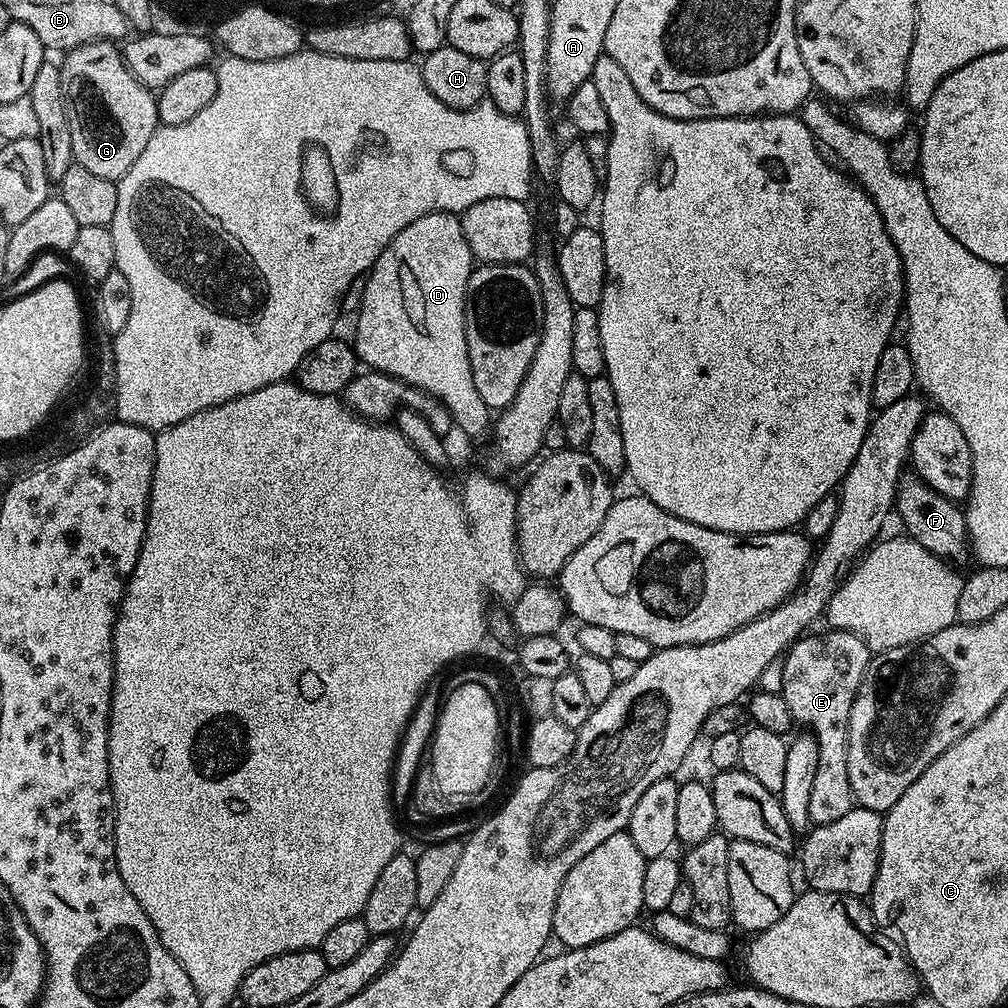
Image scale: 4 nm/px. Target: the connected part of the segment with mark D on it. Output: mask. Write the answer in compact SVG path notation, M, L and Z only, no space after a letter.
M435 212L434 214L426 214L422 218L418 218L416 224L406 226L406 230L398 233L388 243L386 250L382 250L382 254L376 259L374 270L367 273L368 289L360 296L360 313L356 316L356 324L360 327L360 337L354 340L356 359L361 365L367 366L371 371L384 372L387 376L405 380L408 384L413 384L413 386L420 388L423 392L429 392L431 396L438 397L450 410L453 425L461 433L464 433L467 428L472 426L474 412L482 412L482 410L474 410L474 404L482 402L482 394L478 394L478 389L474 387L474 378L472 377L470 358L468 357L468 347L466 346L466 330L464 329L466 286L468 285L468 279L474 267L472 251L467 247L466 234L462 234L459 215L450 212Z

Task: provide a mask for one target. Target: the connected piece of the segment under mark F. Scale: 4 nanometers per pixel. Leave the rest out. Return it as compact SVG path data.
M905 470L898 478L896 487L895 515L904 519L904 528L911 539L926 546L939 560L947 560L960 566L967 556L970 556L970 541L968 527L964 517L964 508L957 501L938 494L914 470Z

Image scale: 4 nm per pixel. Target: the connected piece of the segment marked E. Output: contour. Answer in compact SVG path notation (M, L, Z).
M823 630L817 636L805 634L789 647L783 657L781 693L790 706L797 725L811 731L818 742L818 770L814 770L814 787L810 794L812 824L829 824L846 814L854 801L850 790L850 774L846 770L848 719L850 706L858 694L870 650L853 632Z

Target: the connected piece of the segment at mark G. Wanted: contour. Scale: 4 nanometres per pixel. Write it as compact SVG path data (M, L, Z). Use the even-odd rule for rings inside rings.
M99 40L73 48L63 57L60 73L62 90L68 103L73 161L86 166L86 170L99 174L102 178L118 182L126 174L126 170L130 170L130 166L138 162L138 154L146 150L146 142L150 142L160 124L160 115L156 109L157 93L138 82L134 74L130 74L124 64L123 51L110 40Z

